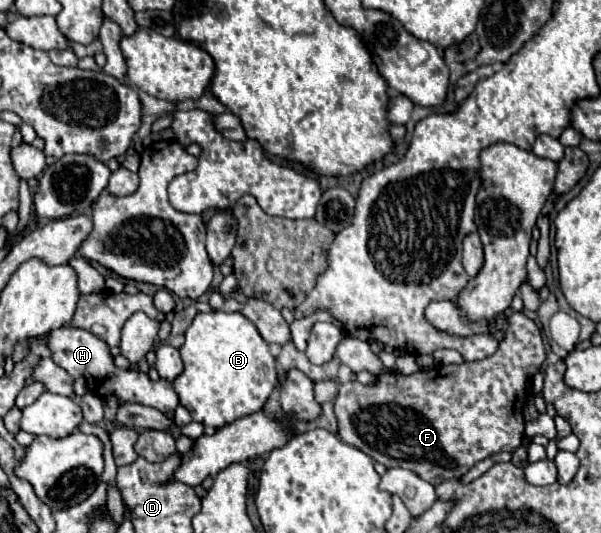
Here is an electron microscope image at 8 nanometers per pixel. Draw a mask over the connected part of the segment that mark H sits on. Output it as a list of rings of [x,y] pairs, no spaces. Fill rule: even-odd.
[[[63,326],[63,328],[51,330],[45,334],[45,342],[47,342],[47,348],[51,350],[51,360],[55,360],[55,364],[65,368],[73,380],[83,376],[89,392],[93,392],[99,398],[109,398],[109,394],[111,394],[117,398],[119,404],[137,402],[143,406],[153,406],[153,408],[163,410],[163,412],[173,412],[179,406],[177,394],[175,394],[169,380],[159,378],[157,382],[153,382],[149,378],[149,374],[145,374],[133,366],[127,370],[115,366],[113,356],[109,352],[109,346],[101,338],[97,338],[95,334],[91,334],[83,328],[73,328],[73,326],[65,328]],[[91,382],[93,382],[93,390],[91,390]]]

